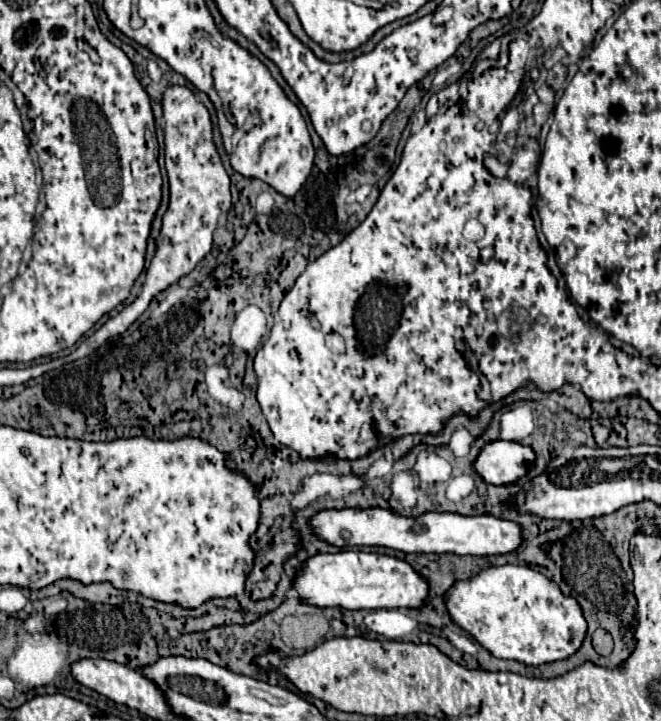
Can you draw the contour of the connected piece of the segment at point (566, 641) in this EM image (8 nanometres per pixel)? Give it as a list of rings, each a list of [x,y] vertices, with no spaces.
[[[491,565],[469,579],[455,581],[445,591],[445,607],[451,621],[489,653],[525,665],[541,665],[573,655],[587,629],[579,603],[561,595],[553,581],[527,565]]]

